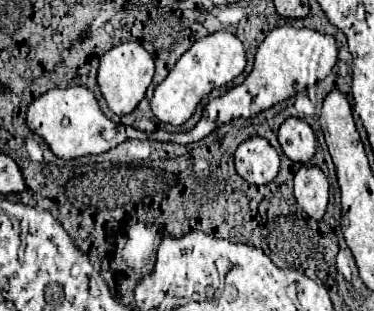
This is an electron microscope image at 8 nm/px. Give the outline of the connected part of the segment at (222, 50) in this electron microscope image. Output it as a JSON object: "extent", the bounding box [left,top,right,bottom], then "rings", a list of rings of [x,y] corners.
{"extent":[150,31,246,127],"rings":[[[218,31],[218,33],[206,35],[206,37],[198,39],[178,59],[178,63],[172,67],[170,75],[154,89],[154,95],[150,101],[152,113],[162,123],[178,127],[192,117],[192,113],[202,97],[206,97],[212,89],[230,83],[234,77],[238,77],[244,71],[244,67],[246,67],[246,53],[244,53],[242,41],[236,35],[232,35],[228,31]]]}

